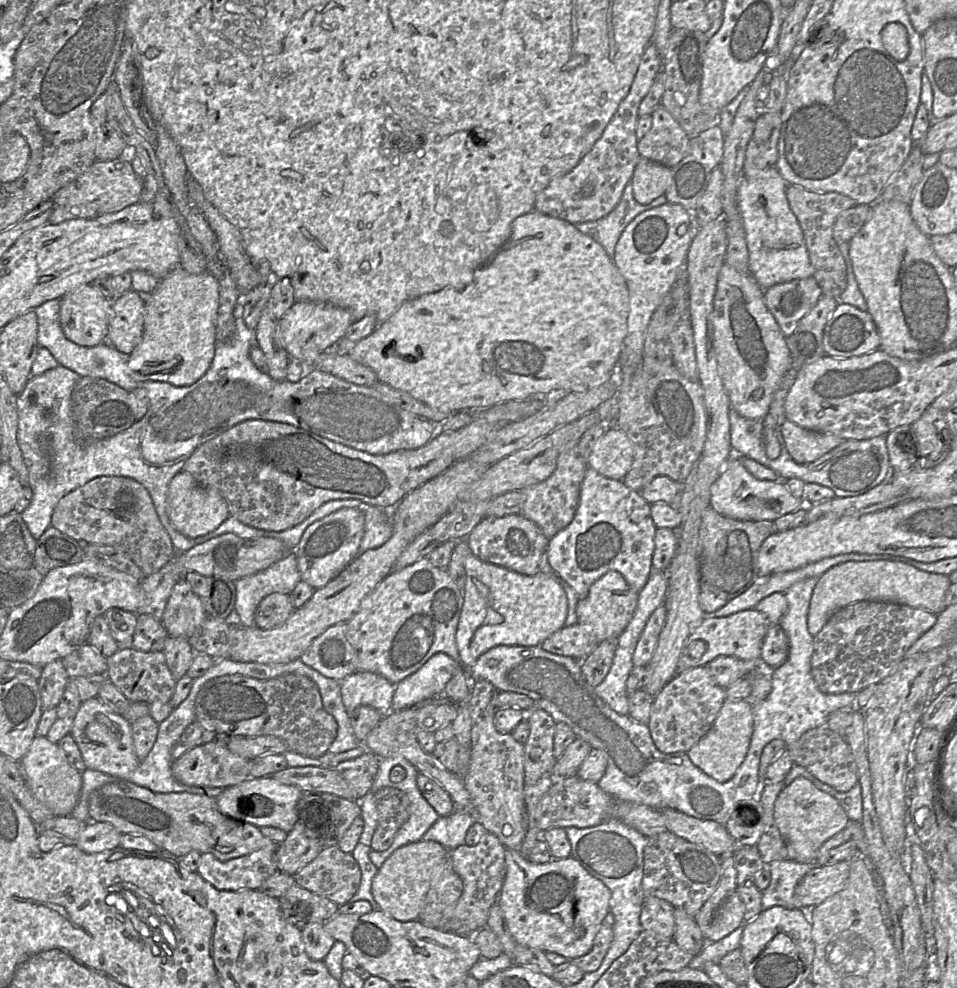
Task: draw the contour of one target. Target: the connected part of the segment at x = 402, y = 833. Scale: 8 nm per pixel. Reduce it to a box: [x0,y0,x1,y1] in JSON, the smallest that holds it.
[369,787,440,869]

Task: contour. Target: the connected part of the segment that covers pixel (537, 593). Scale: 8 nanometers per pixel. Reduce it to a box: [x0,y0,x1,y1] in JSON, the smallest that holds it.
[455,553,568,669]

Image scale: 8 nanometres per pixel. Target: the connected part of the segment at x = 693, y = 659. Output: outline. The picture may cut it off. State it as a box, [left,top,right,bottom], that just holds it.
[677,608,769,673]

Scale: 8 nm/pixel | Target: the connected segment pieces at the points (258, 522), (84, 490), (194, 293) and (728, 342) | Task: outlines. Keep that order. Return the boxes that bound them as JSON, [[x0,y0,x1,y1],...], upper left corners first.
[[182,418,498,531],[51,476,176,576],[129,266,219,386],[712,263,791,420]]

